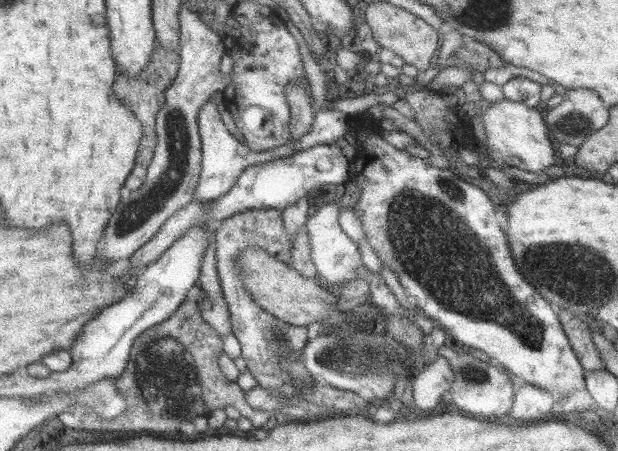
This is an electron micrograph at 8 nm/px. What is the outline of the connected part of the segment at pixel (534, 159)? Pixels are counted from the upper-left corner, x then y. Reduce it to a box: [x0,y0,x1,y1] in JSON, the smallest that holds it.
[479,98,554,172]

